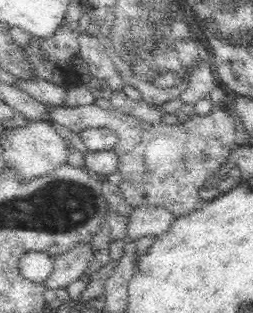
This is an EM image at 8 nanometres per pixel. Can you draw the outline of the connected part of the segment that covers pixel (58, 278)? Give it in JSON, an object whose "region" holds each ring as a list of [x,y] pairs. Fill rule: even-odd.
{"region":[[[79,244],[72,250],[63,252],[52,257],[51,274],[42,281],[34,281],[40,288],[57,289],[67,288],[71,283],[78,280],[84,272],[89,272],[91,266],[88,264],[90,249],[88,245]]]}

